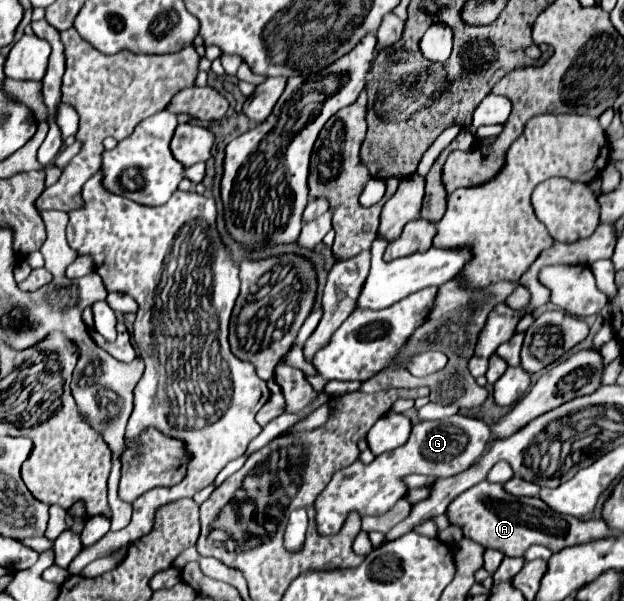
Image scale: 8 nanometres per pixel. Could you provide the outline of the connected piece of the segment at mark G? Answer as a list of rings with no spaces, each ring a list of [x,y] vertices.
[[[454,414],[444,420],[418,422],[410,432],[408,442],[402,444],[400,448],[376,456],[372,464],[362,464],[360,460],[356,460],[354,464],[350,464],[348,468],[342,468],[332,476],[330,484],[314,502],[314,508],[318,512],[316,514],[318,532],[322,536],[336,534],[342,528],[350,510],[360,512],[360,516],[384,514],[394,506],[398,498],[406,494],[408,488],[402,482],[406,474],[416,472],[416,474],[426,474],[434,478],[446,478],[466,470],[486,450],[488,436],[490,436],[488,424],[484,424],[478,418],[468,418],[460,414]]]

